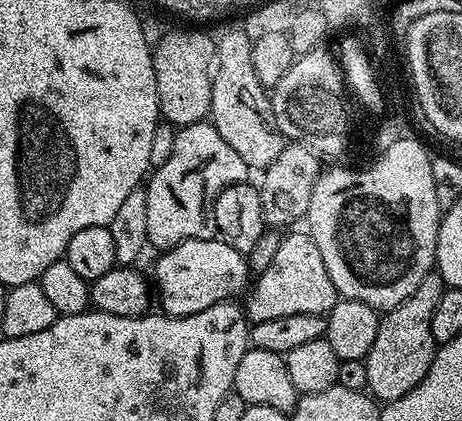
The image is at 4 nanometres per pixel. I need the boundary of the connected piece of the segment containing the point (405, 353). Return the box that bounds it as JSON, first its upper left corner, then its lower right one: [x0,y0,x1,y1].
[366,270,443,402]

